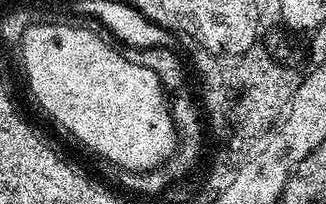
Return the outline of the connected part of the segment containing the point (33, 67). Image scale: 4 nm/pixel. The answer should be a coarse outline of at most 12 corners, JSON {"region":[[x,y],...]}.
{"region":[[72,23],[18,50],[37,103],[124,171],[176,149],[150,67]]}

